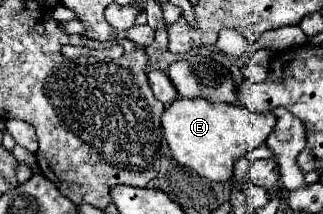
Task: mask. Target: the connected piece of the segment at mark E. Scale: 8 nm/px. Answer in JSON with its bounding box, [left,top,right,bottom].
[162,98,276,182]

